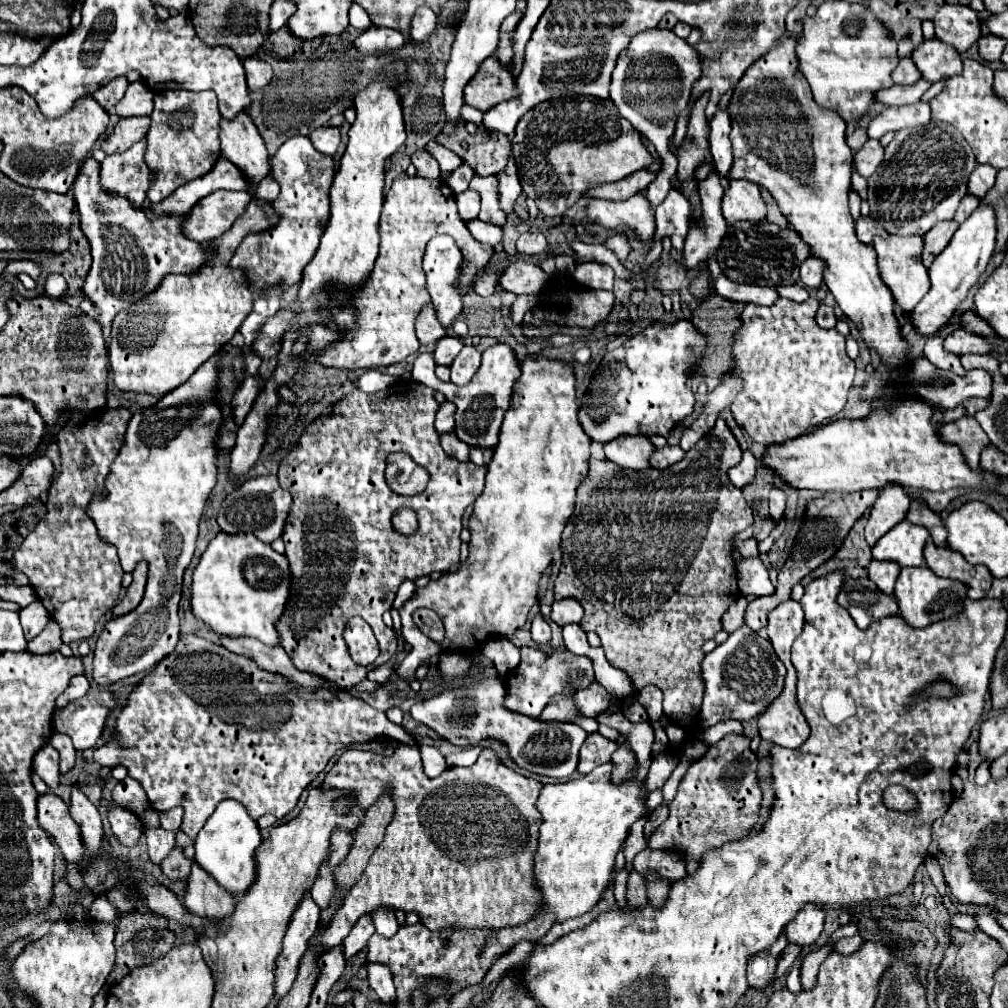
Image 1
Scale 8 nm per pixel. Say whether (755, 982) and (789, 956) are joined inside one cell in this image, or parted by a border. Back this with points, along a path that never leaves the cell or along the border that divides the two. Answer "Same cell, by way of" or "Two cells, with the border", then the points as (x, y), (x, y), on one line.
Two cells, with the border (772, 983), (775, 970), (777, 969), (777, 962), (779, 956), (781, 955), (781, 952), (783, 952), (785, 946), (787, 946), (788, 943)

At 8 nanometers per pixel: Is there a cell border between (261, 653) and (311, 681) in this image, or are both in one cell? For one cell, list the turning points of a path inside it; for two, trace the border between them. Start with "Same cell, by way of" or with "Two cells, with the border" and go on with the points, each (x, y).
Same cell, by way of (274, 665)

